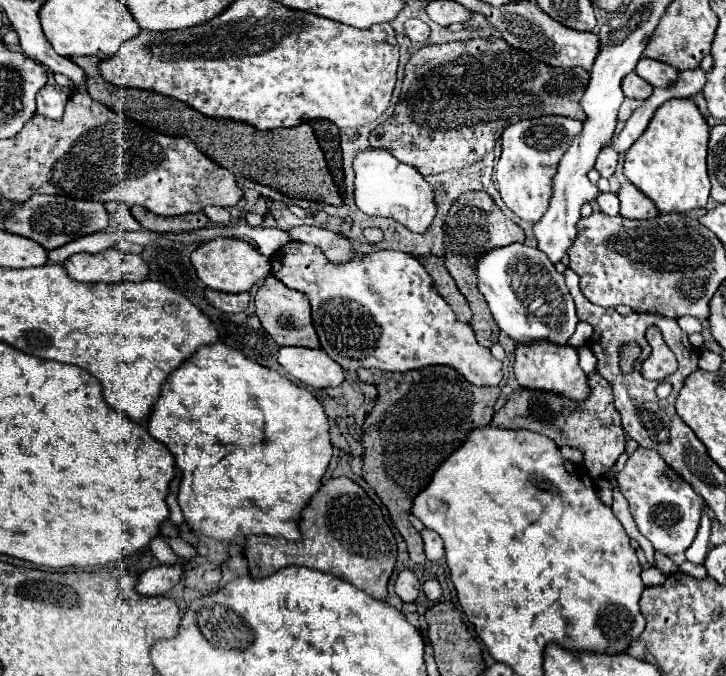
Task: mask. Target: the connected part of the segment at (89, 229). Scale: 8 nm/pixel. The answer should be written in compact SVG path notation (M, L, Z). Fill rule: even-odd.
M34 194L20 206L16 206L4 220L4 230L30 238L44 246L46 250L60 248L76 238L104 232L108 226L108 212L104 204L94 200L72 200L68 196L42 196Z

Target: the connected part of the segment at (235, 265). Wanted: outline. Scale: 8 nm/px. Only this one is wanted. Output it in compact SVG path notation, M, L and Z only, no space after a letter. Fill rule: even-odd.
M216 238L212 242L204 242L192 252L190 260L198 278L208 288L220 292L248 292L256 280L270 274L270 260L264 258L250 242L238 238Z

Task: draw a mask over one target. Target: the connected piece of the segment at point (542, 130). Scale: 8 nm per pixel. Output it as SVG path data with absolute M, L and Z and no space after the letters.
M544 116L510 124L502 132L502 156L496 164L496 186L504 204L522 220L536 222L544 216L550 198L550 180L568 148L568 142L580 132L580 120Z

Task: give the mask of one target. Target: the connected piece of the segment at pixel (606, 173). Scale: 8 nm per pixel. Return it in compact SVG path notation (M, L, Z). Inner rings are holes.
M604 148L596 158L596 170L600 172L602 178L610 178L616 170L616 164L618 164L618 154L612 148Z

